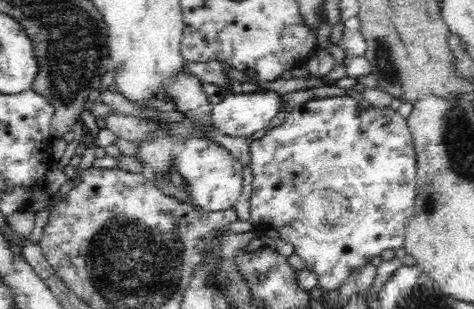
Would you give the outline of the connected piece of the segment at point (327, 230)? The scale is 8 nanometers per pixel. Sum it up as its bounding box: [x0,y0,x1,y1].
[250,93,417,292]

